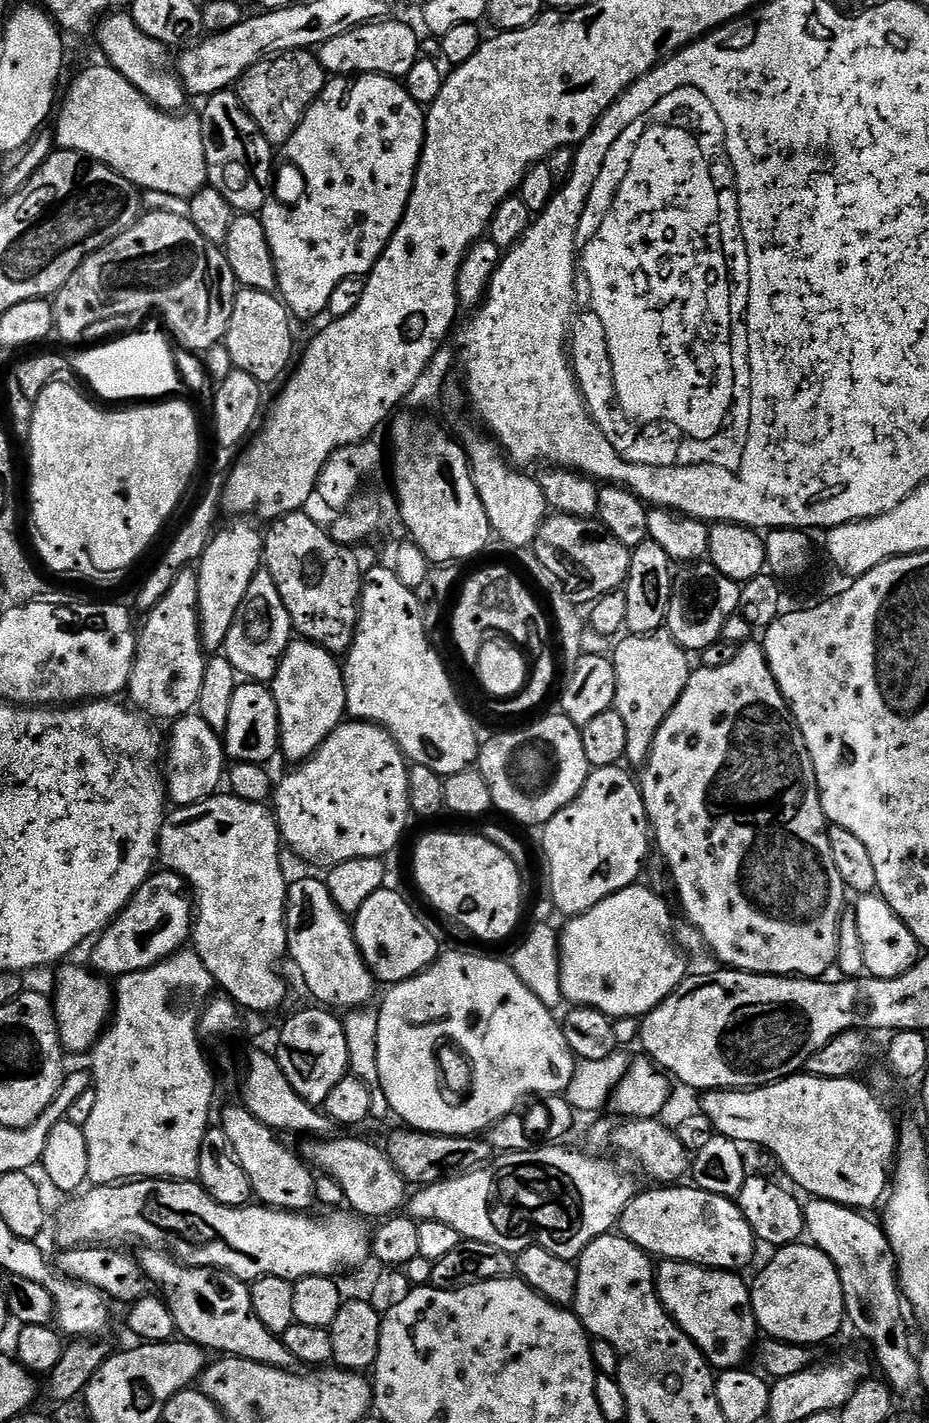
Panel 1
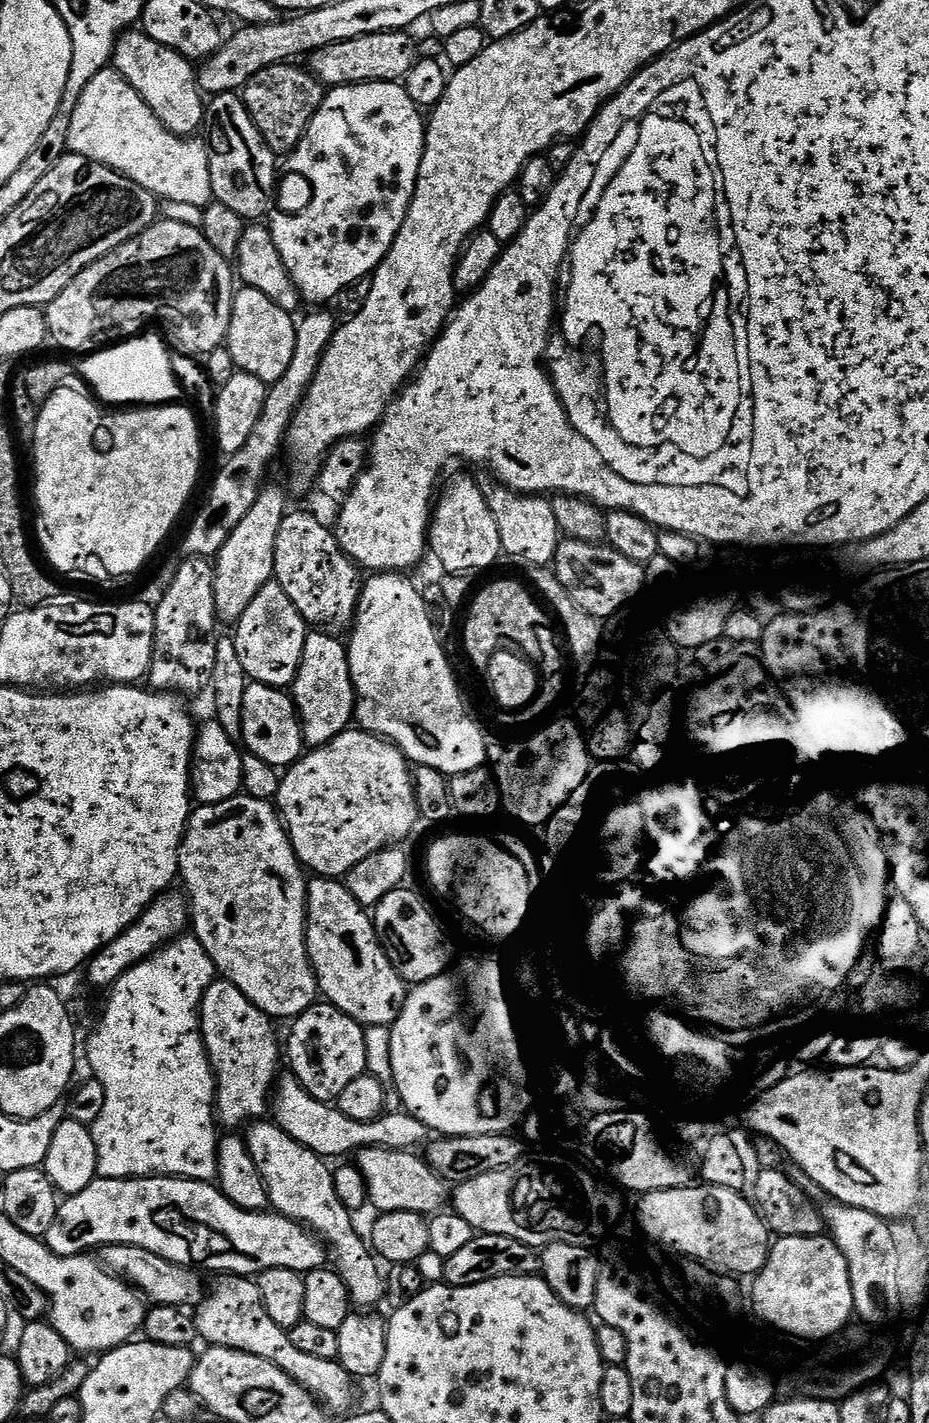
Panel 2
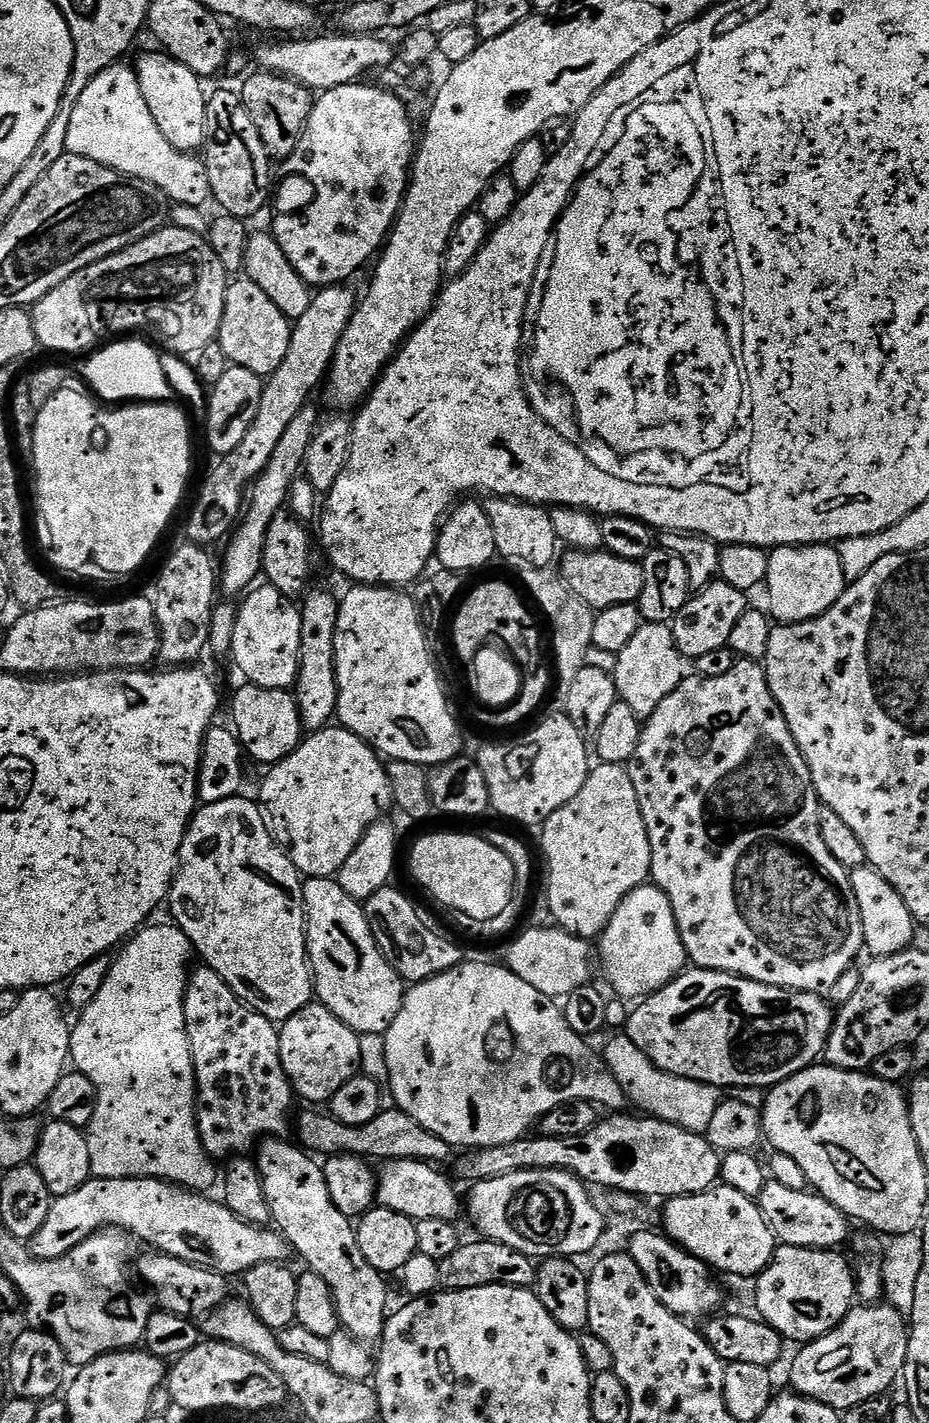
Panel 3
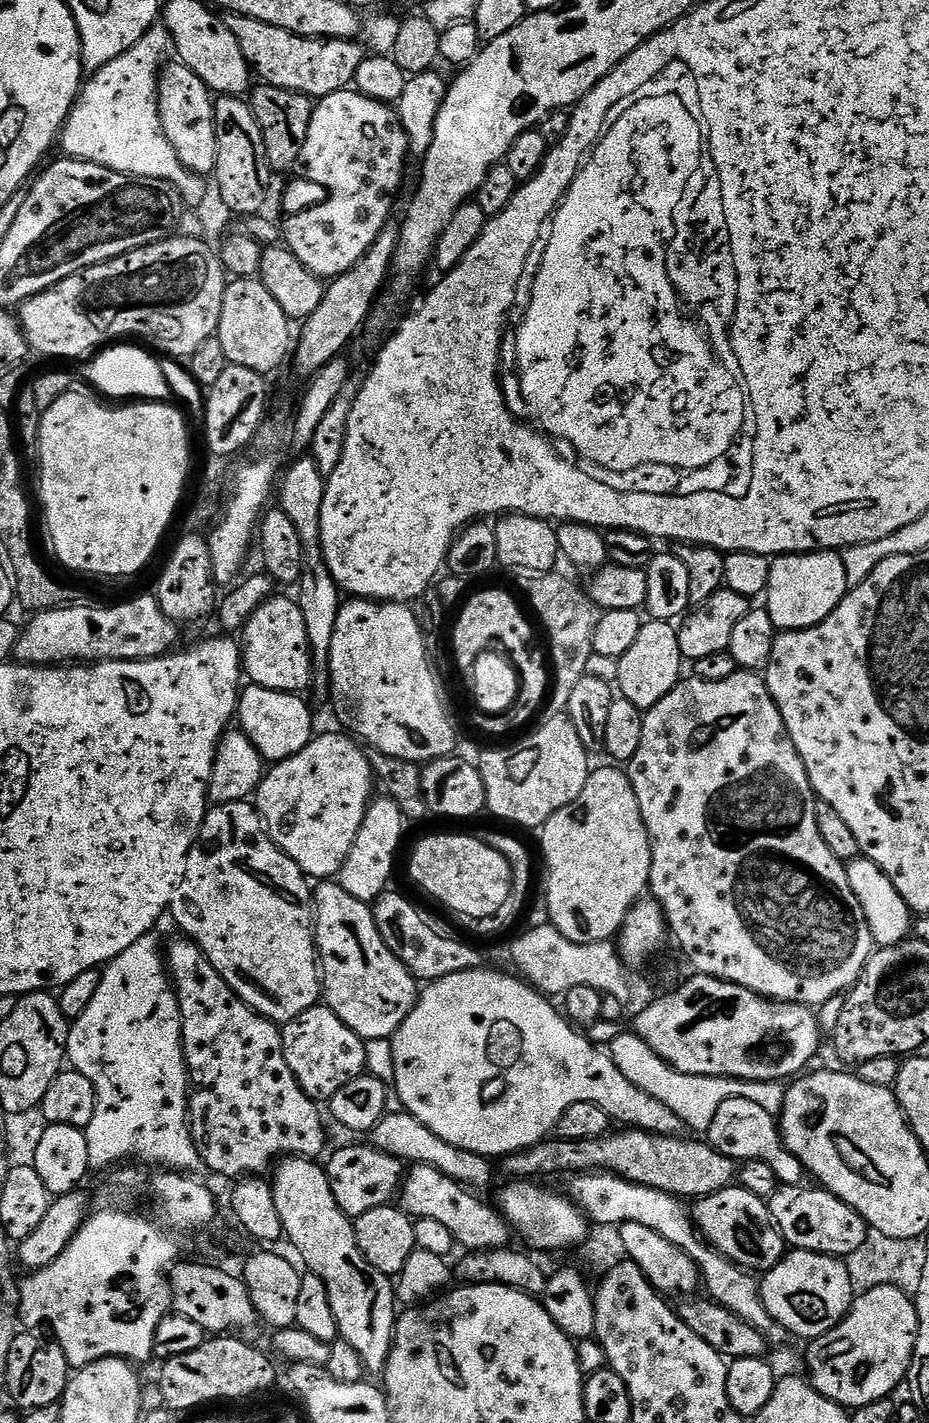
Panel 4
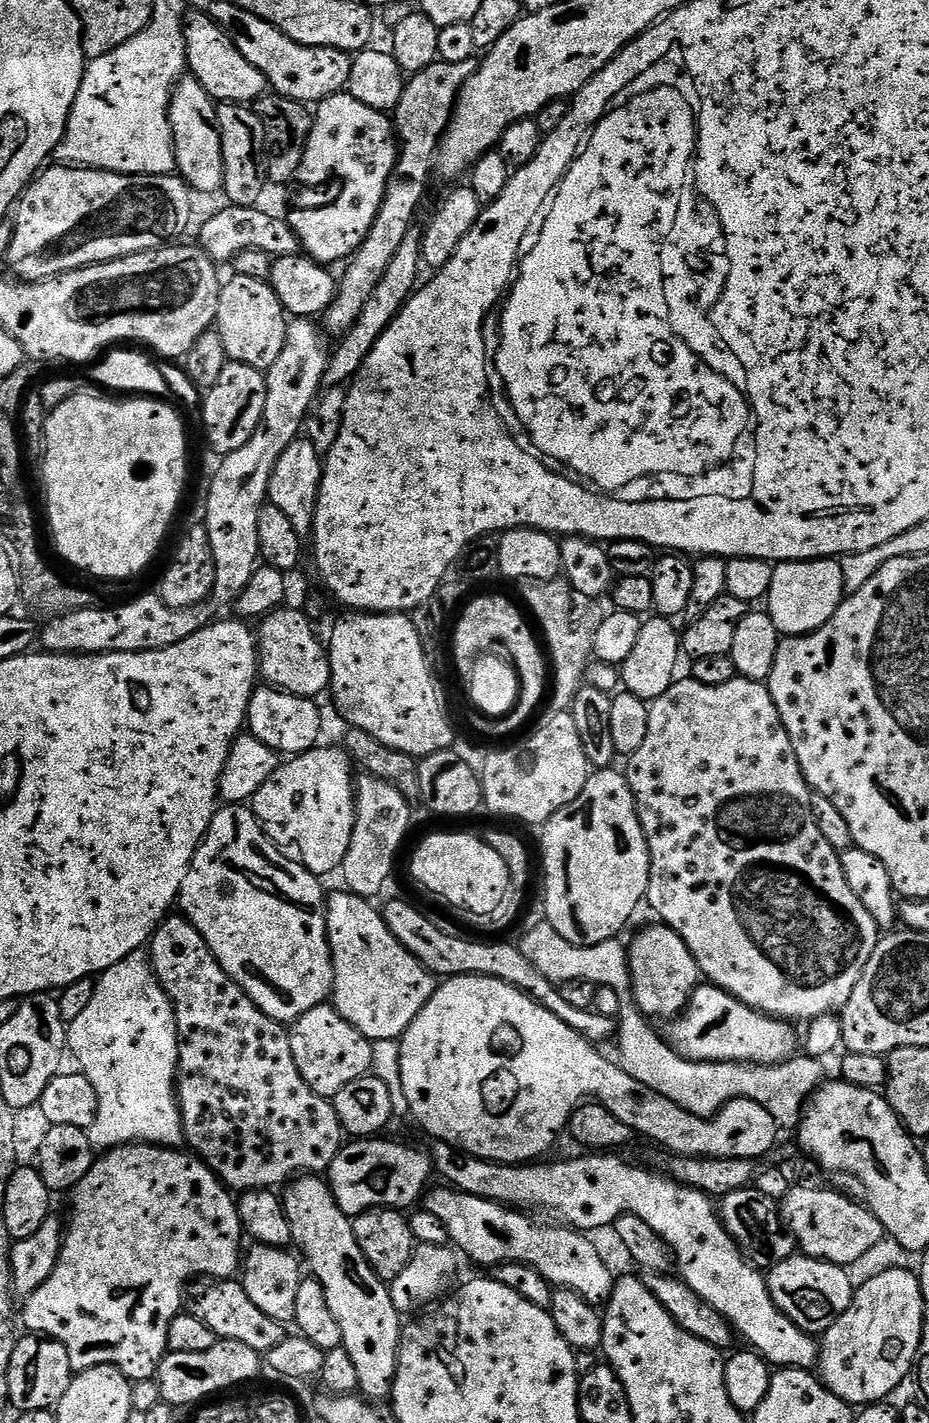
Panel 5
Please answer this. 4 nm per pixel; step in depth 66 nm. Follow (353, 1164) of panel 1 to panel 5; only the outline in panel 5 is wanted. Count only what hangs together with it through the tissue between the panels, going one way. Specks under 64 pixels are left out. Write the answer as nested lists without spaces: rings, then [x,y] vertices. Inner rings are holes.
[[[440,1186],[444,1188],[433,1187],[431,1191],[423,1197],[423,1211],[435,1214],[446,1226],[448,1239],[459,1251],[464,1251],[470,1259],[476,1264],[488,1264],[495,1266],[497,1264],[528,1264],[531,1268],[536,1268],[549,1284],[556,1288],[569,1288],[574,1290],[583,1300],[596,1306],[601,1302],[607,1301],[612,1293],[614,1276],[606,1268],[601,1258],[598,1258],[597,1251],[590,1242],[587,1241],[585,1233],[571,1227],[559,1226],[560,1228],[539,1228],[536,1224],[531,1224],[527,1220],[523,1211],[517,1210],[512,1206],[495,1204],[486,1198],[474,1198],[474,1194],[458,1192],[451,1186]]]

